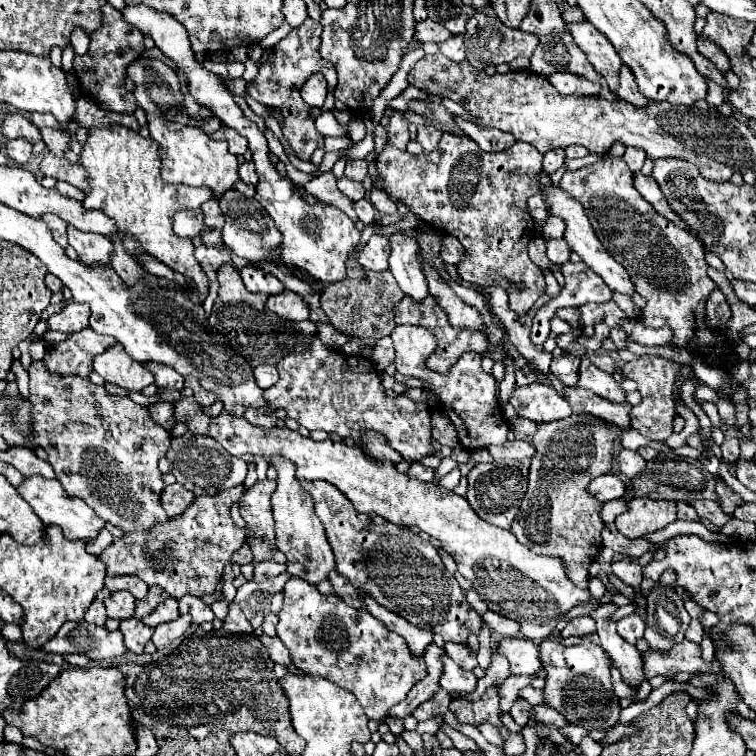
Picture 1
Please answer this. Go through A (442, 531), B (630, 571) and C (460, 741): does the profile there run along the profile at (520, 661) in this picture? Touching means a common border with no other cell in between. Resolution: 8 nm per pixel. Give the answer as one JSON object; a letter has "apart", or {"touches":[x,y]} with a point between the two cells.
{"A":{"touches":[529,639]},"B":"apart","C":"apart"}

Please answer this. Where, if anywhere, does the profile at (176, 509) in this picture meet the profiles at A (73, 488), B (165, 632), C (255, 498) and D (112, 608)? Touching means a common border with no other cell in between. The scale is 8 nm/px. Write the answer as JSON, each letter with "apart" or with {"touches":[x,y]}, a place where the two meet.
{"A":{"touches":[160,502]},"B":"apart","C":"apart","D":"apart"}

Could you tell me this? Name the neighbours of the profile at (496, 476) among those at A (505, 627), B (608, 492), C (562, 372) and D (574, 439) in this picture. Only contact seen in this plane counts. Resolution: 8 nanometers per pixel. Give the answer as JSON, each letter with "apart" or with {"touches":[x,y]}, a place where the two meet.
{"A":"apart","B":"apart","C":"apart","D":{"touches":[524,493]}}

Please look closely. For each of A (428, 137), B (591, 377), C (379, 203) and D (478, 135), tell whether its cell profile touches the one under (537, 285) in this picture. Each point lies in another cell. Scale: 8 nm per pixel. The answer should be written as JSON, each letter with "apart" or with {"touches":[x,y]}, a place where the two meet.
{"A":{"touches":[436,145]},"B":"apart","C":{"touches":[387,194]},"D":{"touches":[485,150]}}

